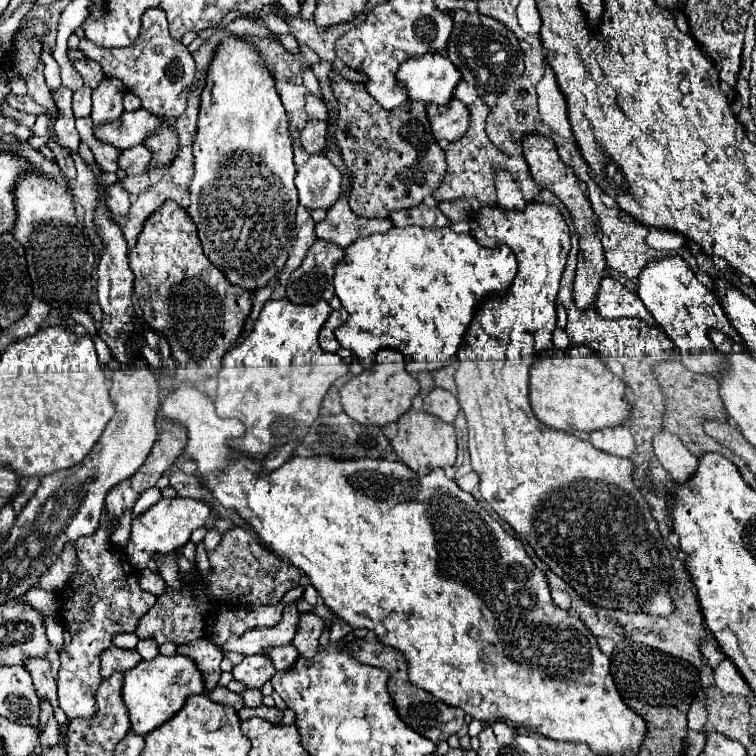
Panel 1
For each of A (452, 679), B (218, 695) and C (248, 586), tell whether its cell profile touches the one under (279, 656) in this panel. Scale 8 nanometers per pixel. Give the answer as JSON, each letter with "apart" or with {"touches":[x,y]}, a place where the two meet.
{"A":"apart","B":"apart","C":"apart"}

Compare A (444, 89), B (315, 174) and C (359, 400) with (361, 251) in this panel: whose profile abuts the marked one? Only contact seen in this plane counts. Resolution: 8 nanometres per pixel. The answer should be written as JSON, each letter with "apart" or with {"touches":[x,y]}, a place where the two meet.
{"A":"apart","B":"apart","C":{"touches":[400,354]}}

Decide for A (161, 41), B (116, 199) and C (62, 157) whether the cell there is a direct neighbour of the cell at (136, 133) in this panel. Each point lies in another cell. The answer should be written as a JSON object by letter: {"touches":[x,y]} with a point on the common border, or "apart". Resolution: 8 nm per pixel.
{"A":{"touches":[151,112]},"B":"apart","C":"apart"}

